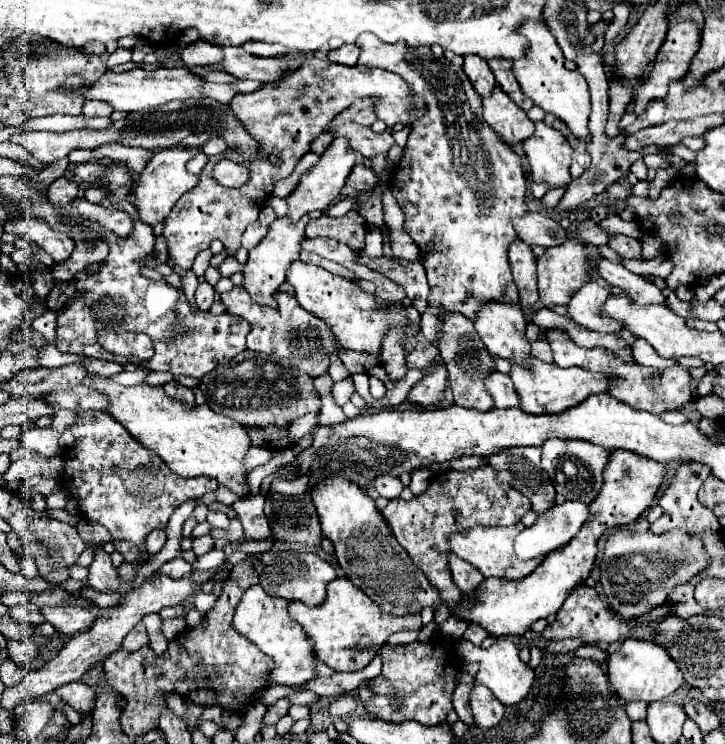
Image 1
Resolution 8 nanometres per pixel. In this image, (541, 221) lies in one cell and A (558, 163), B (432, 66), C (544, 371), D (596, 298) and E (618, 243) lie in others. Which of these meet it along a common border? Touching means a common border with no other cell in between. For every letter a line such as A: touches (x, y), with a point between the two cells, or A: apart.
A: apart
B: touches (513, 225)
C: apart
D: apart
E: apart

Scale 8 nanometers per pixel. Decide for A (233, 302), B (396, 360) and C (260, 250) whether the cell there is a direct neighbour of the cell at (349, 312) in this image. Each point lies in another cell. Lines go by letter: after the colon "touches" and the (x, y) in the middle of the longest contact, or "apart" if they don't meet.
A: touches (319, 318)
B: touches (385, 336)
C: touches (288, 268)

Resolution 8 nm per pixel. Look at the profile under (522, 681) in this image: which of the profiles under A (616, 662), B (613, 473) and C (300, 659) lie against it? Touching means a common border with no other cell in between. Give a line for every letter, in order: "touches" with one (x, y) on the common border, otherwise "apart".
A: apart
B: touches (503, 637)
C: apart

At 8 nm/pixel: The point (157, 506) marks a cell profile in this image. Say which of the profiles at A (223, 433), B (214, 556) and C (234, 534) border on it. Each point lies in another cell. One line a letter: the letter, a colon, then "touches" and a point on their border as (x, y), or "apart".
A: touches (157, 454)
B: apart
C: apart

